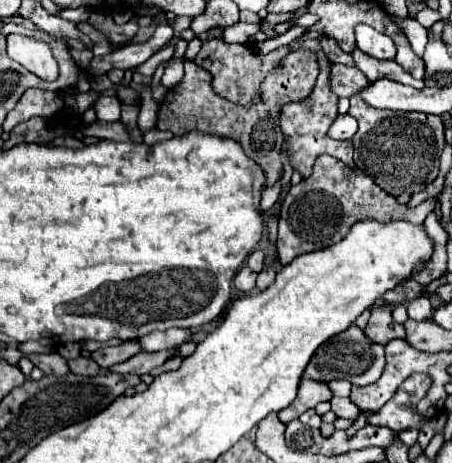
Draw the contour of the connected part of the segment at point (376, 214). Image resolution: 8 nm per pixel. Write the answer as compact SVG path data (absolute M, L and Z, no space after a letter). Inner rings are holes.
M322 154L316 160L312 176L292 186L282 202L278 222L278 242L276 242L280 264L284 266L300 254L330 246L332 242L348 234L352 222L358 222L360 218L374 218L378 222L408 220L412 224L422 224L426 216L432 212L434 204L436 200L430 198L420 206L408 208L406 204L400 204L392 194L386 194L386 190L382 190L376 182L372 182L372 178L368 178L360 168L348 170L344 162L328 154Z

